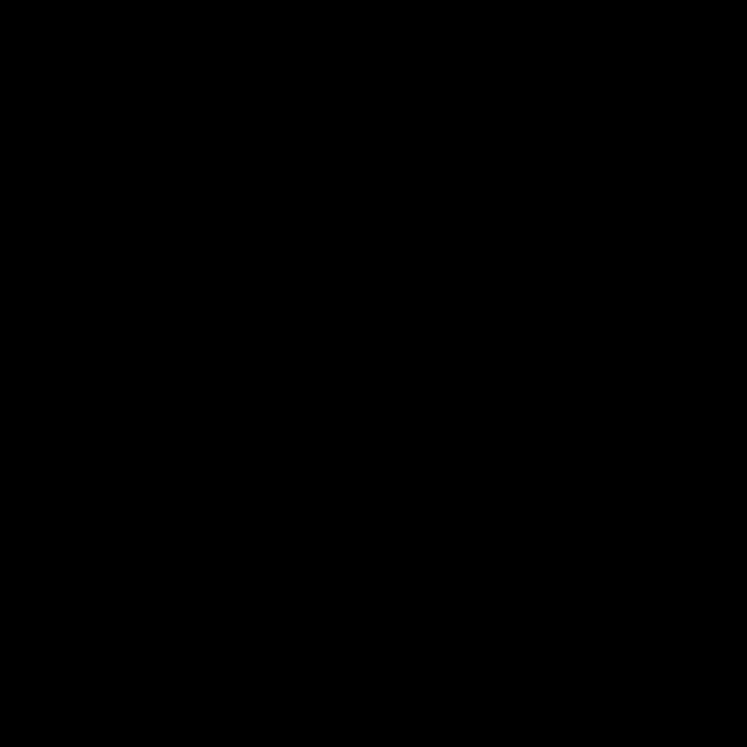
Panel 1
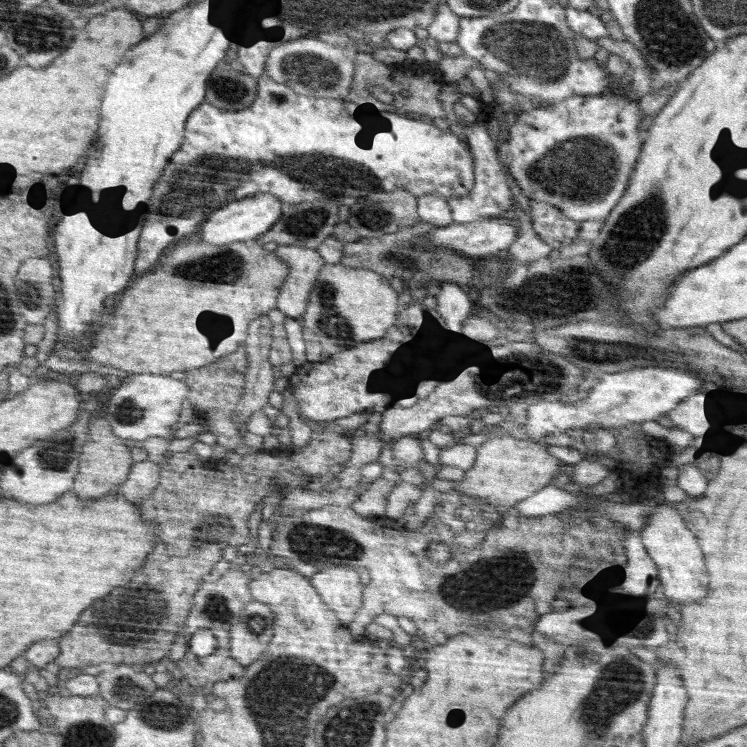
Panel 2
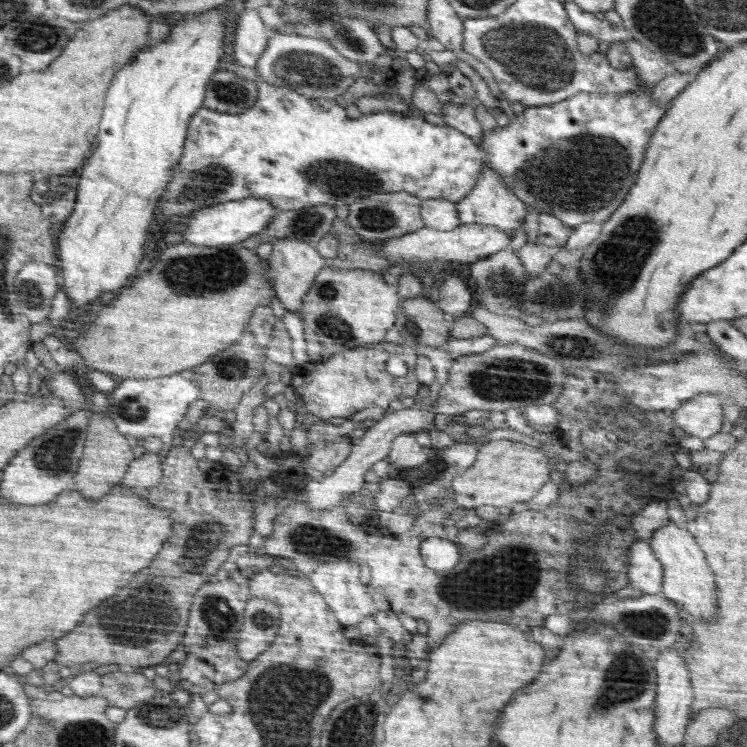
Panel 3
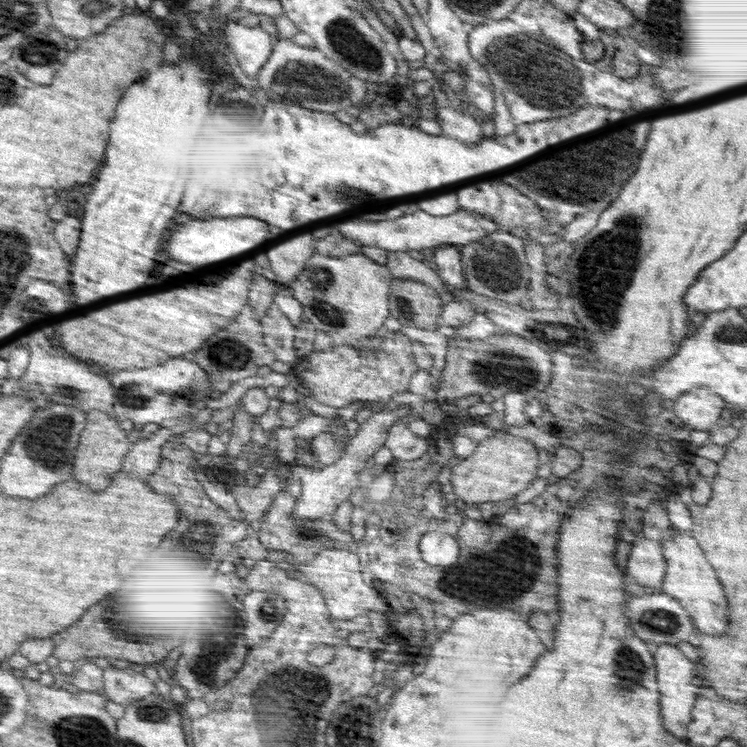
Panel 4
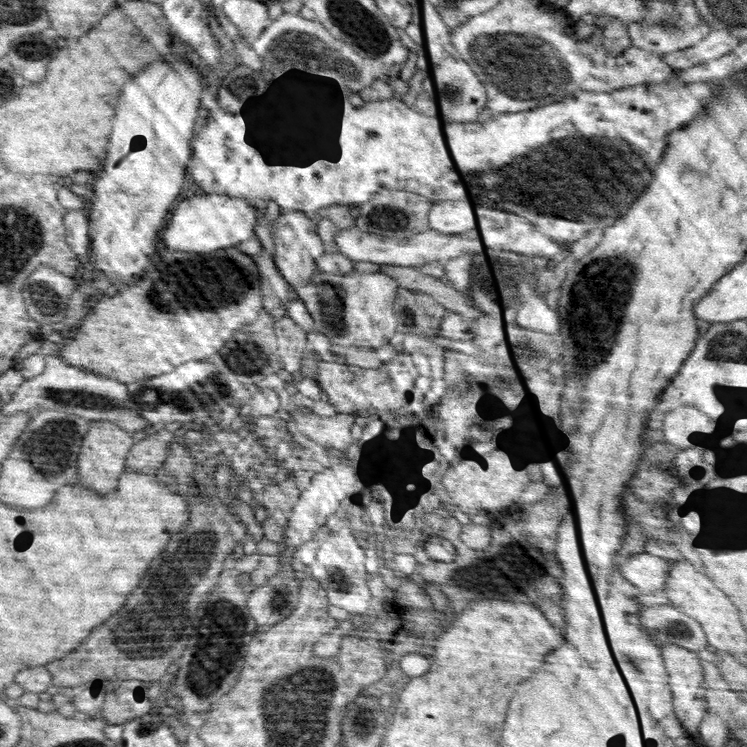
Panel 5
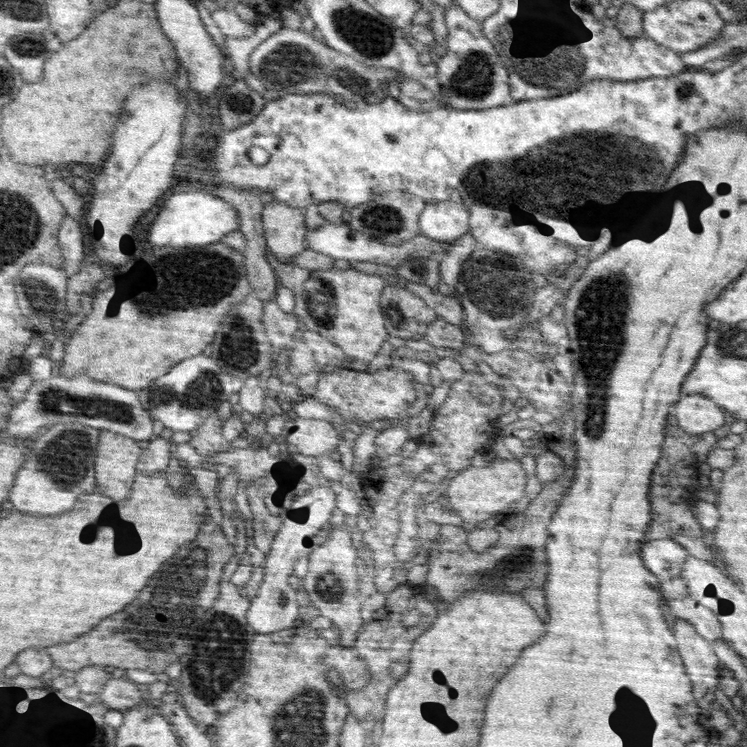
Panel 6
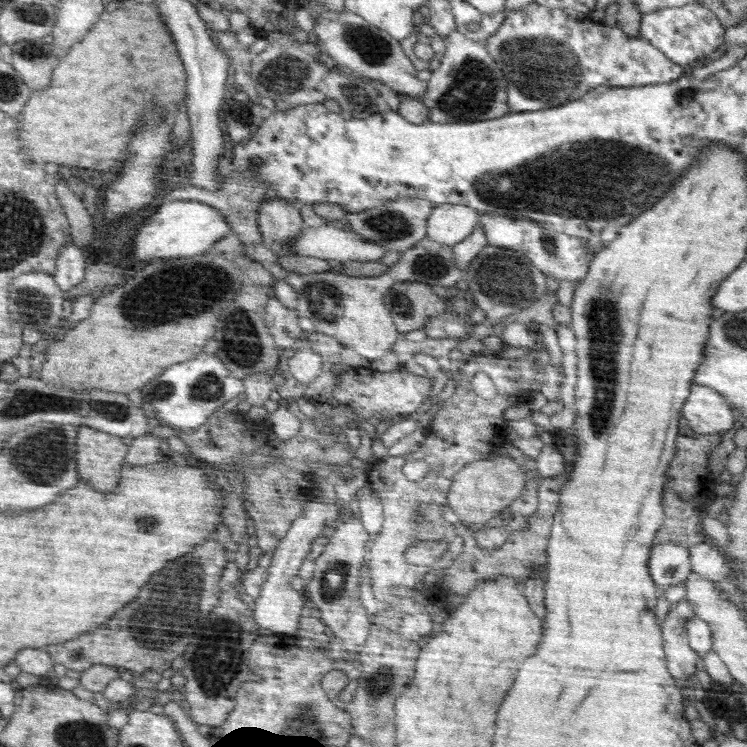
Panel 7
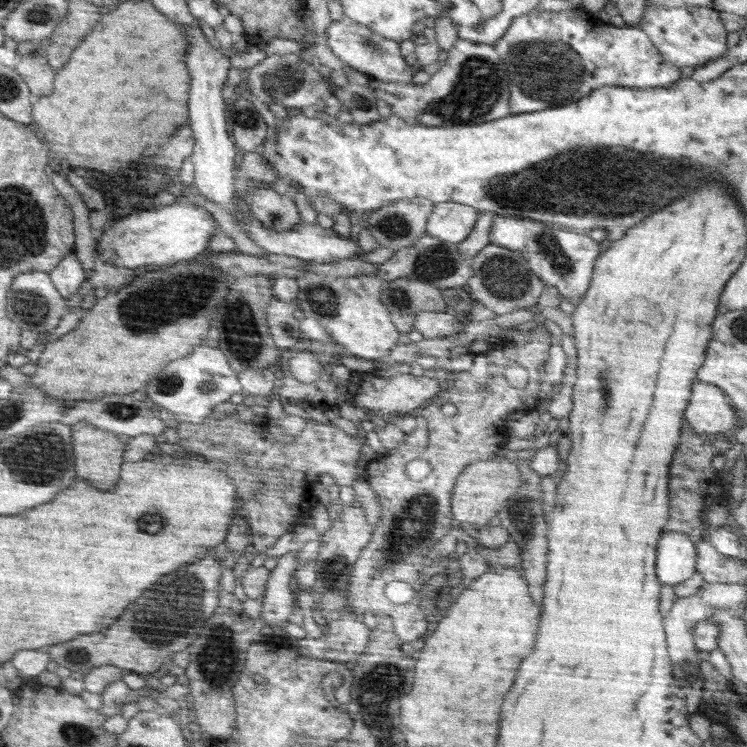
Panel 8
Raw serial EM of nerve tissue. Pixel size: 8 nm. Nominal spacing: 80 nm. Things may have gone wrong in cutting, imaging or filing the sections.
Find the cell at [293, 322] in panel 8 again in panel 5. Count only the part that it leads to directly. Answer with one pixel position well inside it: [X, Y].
[292, 340]

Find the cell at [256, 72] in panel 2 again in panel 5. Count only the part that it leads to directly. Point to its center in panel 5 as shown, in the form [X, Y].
[252, 17]

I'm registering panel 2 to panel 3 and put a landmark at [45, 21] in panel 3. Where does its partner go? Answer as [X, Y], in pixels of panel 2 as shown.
[45, 21]

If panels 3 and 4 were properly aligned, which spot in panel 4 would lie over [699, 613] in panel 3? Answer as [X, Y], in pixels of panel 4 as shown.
[698, 609]

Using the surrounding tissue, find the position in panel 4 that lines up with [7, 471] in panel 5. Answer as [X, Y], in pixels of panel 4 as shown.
[5, 466]

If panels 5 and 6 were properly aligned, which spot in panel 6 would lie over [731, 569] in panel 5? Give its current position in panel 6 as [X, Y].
[739, 554]

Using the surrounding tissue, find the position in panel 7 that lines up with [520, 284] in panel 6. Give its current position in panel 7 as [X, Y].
[527, 277]

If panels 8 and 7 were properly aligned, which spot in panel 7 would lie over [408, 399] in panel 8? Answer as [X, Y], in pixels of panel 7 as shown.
[408, 399]

